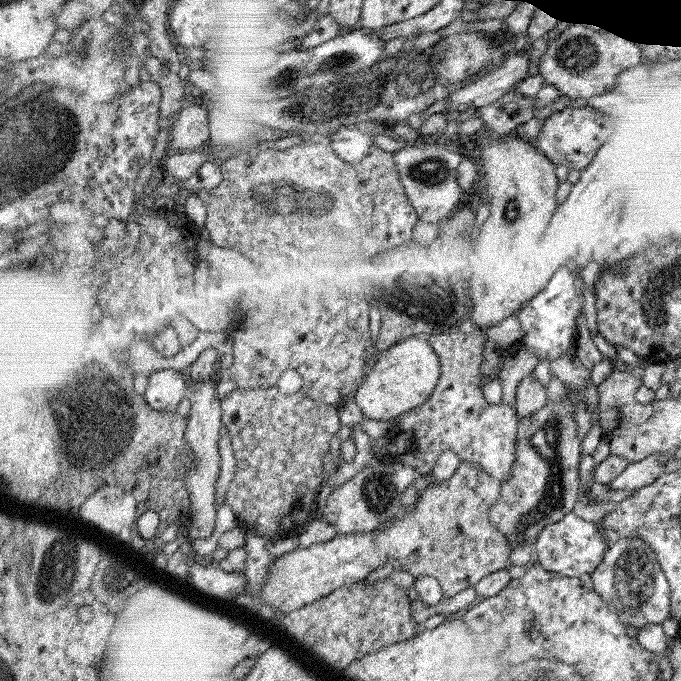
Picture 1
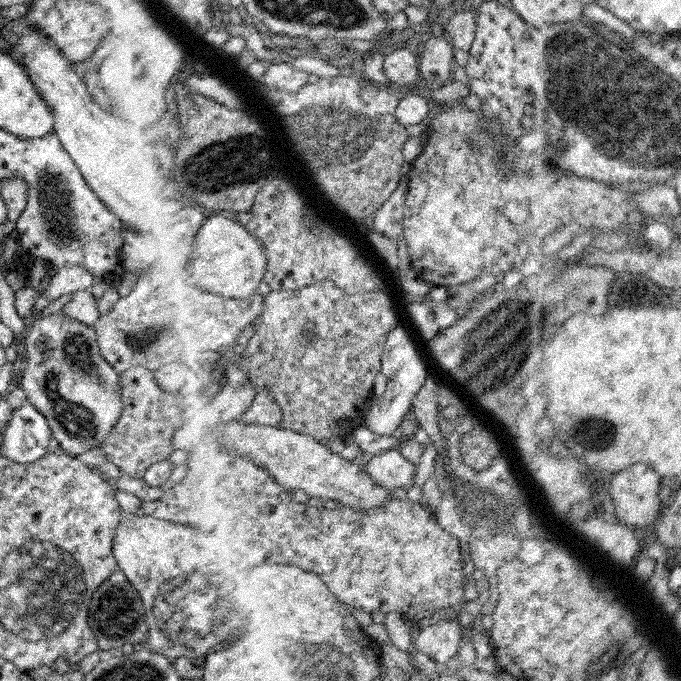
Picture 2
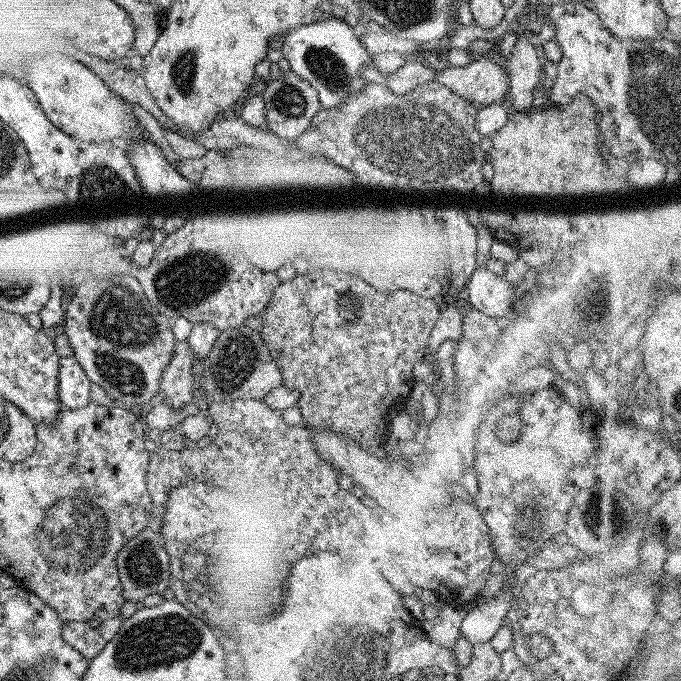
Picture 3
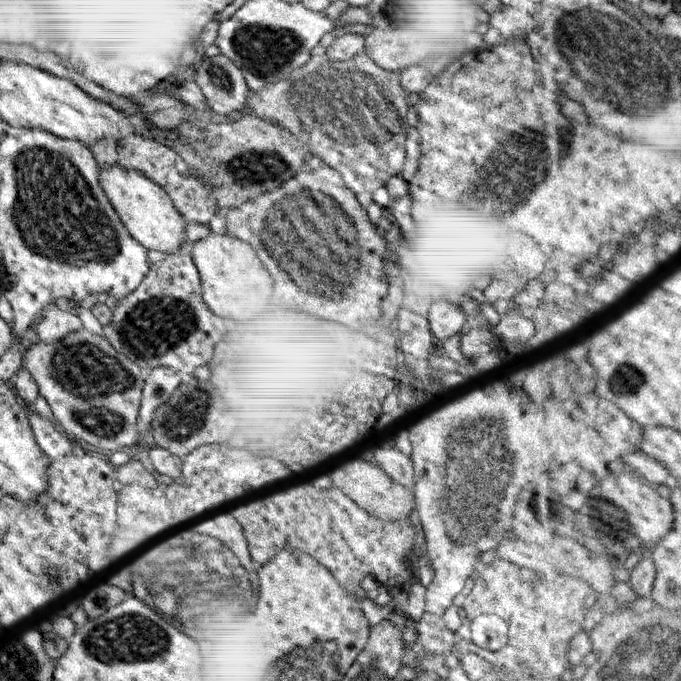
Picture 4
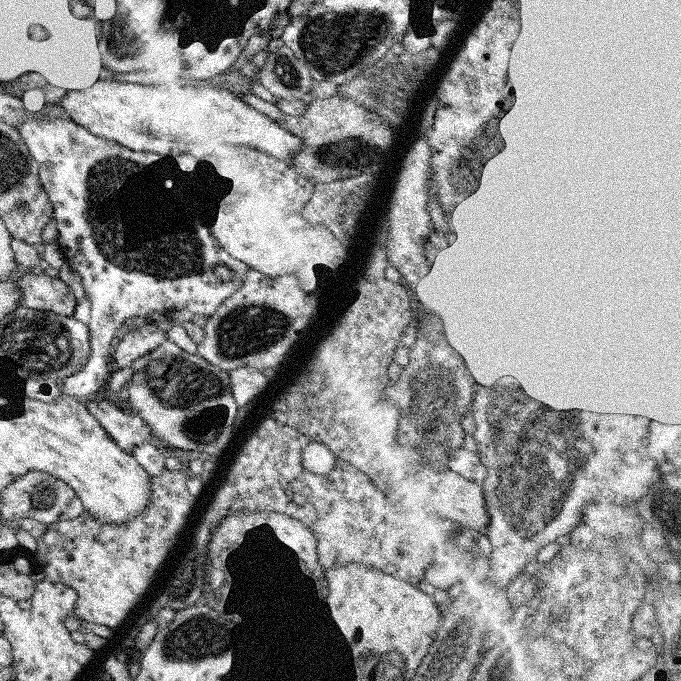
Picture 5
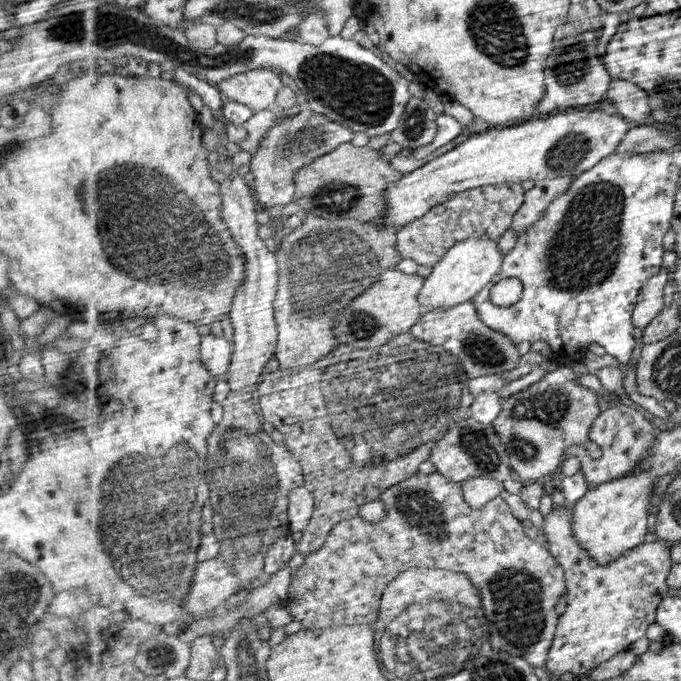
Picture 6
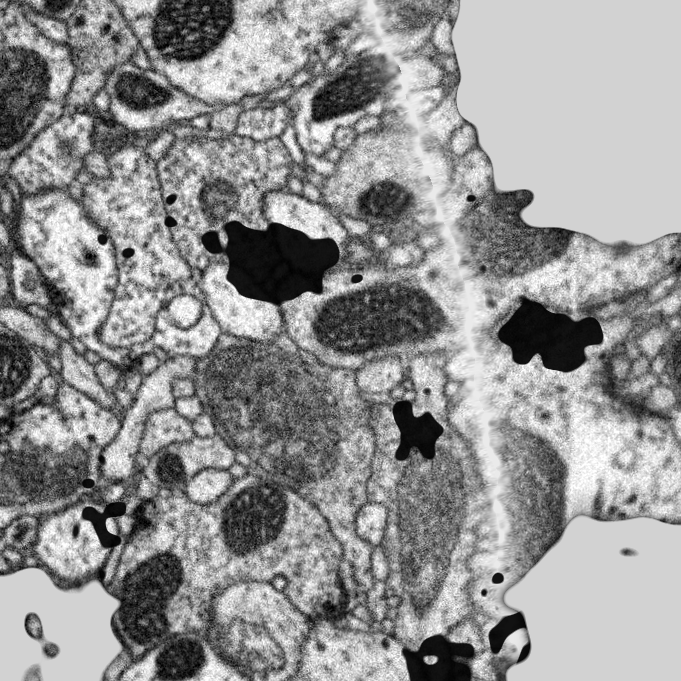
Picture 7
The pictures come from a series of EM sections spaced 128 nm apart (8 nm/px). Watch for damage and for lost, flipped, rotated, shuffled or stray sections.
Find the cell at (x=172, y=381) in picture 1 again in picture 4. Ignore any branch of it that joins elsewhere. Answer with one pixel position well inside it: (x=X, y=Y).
(x=445, y=320)

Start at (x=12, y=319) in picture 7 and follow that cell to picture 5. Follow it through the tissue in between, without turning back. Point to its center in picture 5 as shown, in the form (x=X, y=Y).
(x=2, y=299)

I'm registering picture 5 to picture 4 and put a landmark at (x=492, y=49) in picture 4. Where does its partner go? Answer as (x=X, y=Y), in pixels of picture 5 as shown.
(x=511, y=5)

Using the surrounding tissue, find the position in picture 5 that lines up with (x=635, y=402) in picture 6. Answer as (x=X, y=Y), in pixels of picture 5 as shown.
(x=96, y=386)

